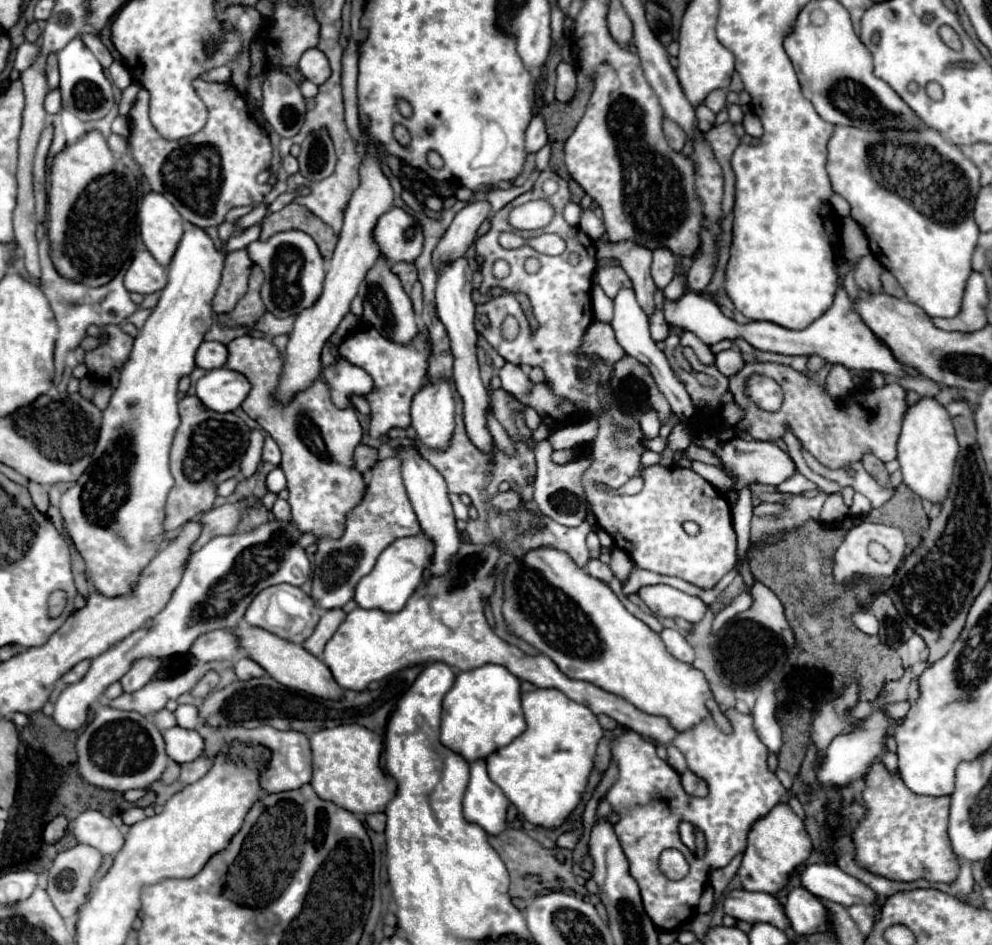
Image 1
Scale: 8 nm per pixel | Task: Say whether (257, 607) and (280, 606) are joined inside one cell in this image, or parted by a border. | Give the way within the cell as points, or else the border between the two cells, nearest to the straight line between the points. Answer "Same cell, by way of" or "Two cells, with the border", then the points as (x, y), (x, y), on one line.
Same cell, by way of (271, 591), (282, 601)

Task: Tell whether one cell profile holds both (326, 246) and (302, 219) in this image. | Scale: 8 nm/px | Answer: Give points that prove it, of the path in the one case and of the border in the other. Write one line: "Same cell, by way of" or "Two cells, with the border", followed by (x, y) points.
Same cell, by way of (321, 228)

